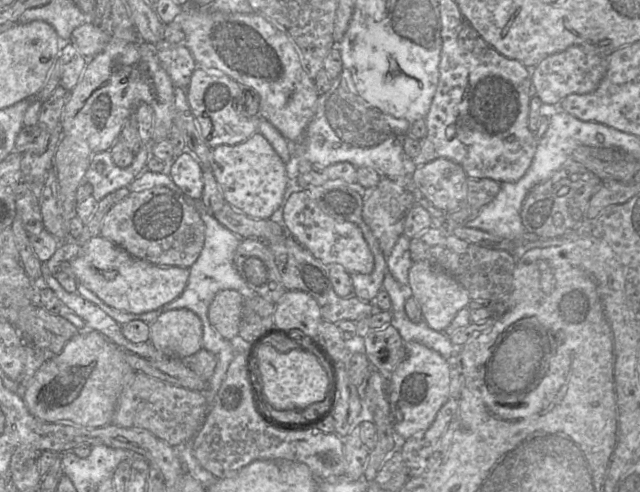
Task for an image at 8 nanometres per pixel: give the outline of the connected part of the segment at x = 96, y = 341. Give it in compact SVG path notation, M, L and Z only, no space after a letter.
M85 329L73 336L57 355L50 355L23 387L27 408L44 422L72 422L98 428L113 423L119 396L135 370L125 359L125 350L102 333Z

